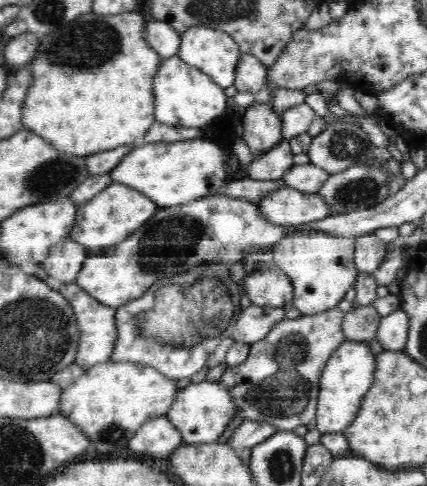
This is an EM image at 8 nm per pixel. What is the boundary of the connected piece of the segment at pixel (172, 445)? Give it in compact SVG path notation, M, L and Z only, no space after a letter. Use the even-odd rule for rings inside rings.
M167 416L145 422L127 441L131 451L159 455L156 458L172 455L183 444L179 430Z

